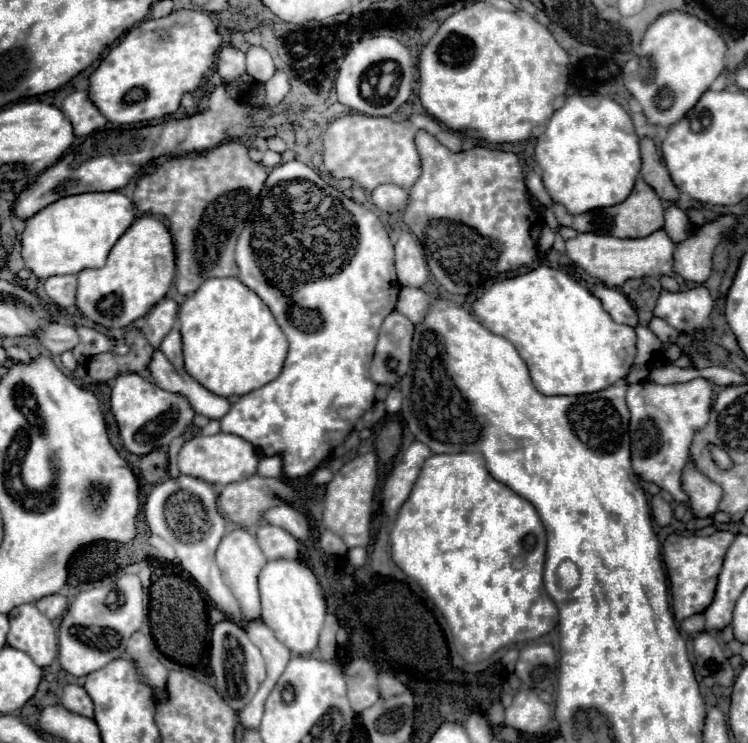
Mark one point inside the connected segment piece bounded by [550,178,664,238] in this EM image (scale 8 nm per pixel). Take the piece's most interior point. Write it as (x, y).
(642, 213)

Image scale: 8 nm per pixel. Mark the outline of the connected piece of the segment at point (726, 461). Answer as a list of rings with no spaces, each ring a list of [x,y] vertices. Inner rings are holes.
[[[708,444],[708,450],[718,468],[732,468],[732,458],[728,456],[728,452],[724,452],[722,448],[716,448],[714,444]]]

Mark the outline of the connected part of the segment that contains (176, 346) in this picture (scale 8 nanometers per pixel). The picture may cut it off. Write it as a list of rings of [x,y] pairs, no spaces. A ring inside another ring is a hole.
[[[172,328],[172,332],[162,340],[160,350],[176,368],[183,368],[182,338],[178,328]]]

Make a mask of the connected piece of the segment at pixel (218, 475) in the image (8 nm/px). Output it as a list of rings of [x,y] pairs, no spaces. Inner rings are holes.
[[[218,432],[214,436],[202,436],[202,434],[194,436],[182,446],[178,454],[178,468],[182,474],[206,480],[210,484],[222,484],[222,486],[254,476],[258,470],[258,462],[260,458],[252,444],[248,444],[240,436],[224,434],[224,432]]]

